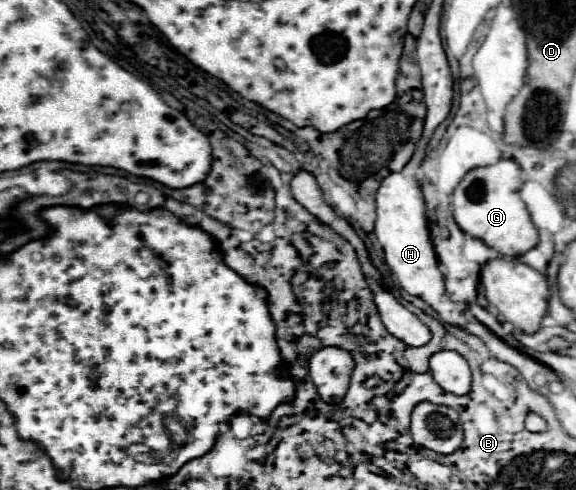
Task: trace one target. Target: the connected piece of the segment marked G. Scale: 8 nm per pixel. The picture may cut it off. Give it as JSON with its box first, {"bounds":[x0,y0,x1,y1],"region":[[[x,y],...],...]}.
{"bounds":[451,159,539,257],"region":[[[499,159],[493,165],[471,169],[453,191],[451,205],[457,225],[467,235],[481,239],[497,253],[521,257],[539,243],[539,233],[531,221],[525,203],[519,197],[521,185],[521,167],[513,159]]]}

